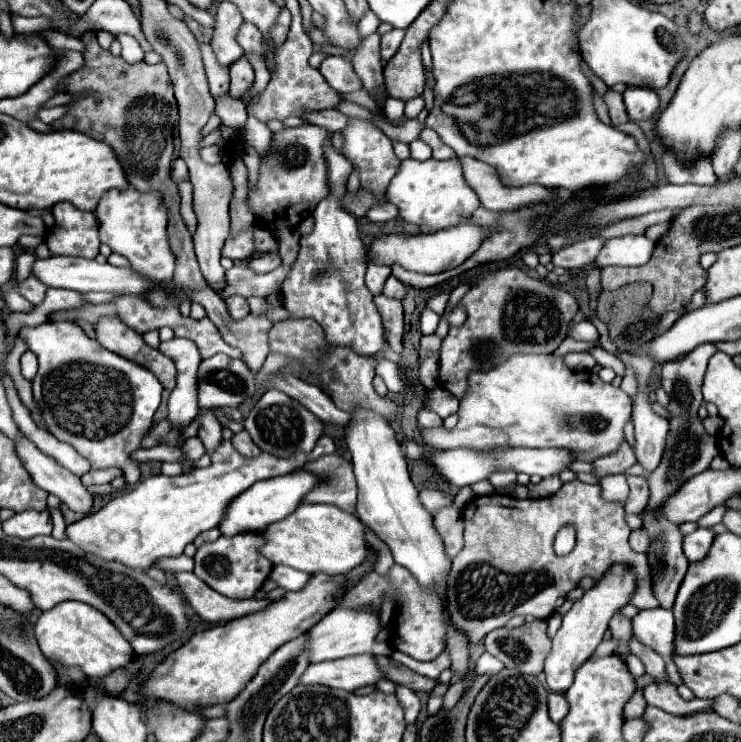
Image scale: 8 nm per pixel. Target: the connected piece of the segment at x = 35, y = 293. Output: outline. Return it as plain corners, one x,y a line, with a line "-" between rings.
30,276
28,280
24,280
18,288
20,288
20,294
34,306
38,306
44,300
44,294
48,290
48,286
42,284
40,280
36,280
36,276

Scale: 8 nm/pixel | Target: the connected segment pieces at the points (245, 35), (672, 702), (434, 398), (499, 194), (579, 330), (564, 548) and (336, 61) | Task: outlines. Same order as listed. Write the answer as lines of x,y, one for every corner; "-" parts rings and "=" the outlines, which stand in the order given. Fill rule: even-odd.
244,22
240,26
240,32
238,32
238,44
244,48
244,54
256,54
256,56
264,56
264,44
262,44
262,32
254,26
254,24
248,24
=
650,684
644,688
644,698
650,706
658,706
672,714
696,714
712,710
710,700
700,700
700,698
694,698
690,702
682,700
674,684
=
434,388
430,392
430,398
428,402
424,404
424,408
436,412
440,418
448,418
450,414
456,414
458,410
458,398
452,396
450,392
444,392
444,388
=
460,158
466,182
480,196
480,204
492,212
514,212
530,204
552,204
556,194
540,184
508,188
496,176
496,170
474,158
=
582,320
570,328
568,336
572,336
574,340
598,340
598,330
590,320
=
562,526
554,538
554,550
558,556
564,556
568,552
572,552
576,544
576,530
572,526
=
326,56
322,60
322,76
340,94
362,88
362,82
356,76
352,64
348,60
344,60
342,56

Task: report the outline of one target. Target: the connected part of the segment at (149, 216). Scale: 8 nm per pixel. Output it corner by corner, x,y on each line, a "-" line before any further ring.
132,188
108,190
98,202
96,216
100,222
100,240
108,244
112,252
126,256
130,266
148,278
172,280
176,258
168,244
168,212
160,192
136,192

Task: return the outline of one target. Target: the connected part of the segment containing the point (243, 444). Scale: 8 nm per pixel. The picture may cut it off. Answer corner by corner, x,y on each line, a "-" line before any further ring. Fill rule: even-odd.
246,430
234,434
234,436
232,436
232,444
234,444
234,448
236,448
242,456
258,456
258,454
260,454
260,448
252,442
252,438
248,436

